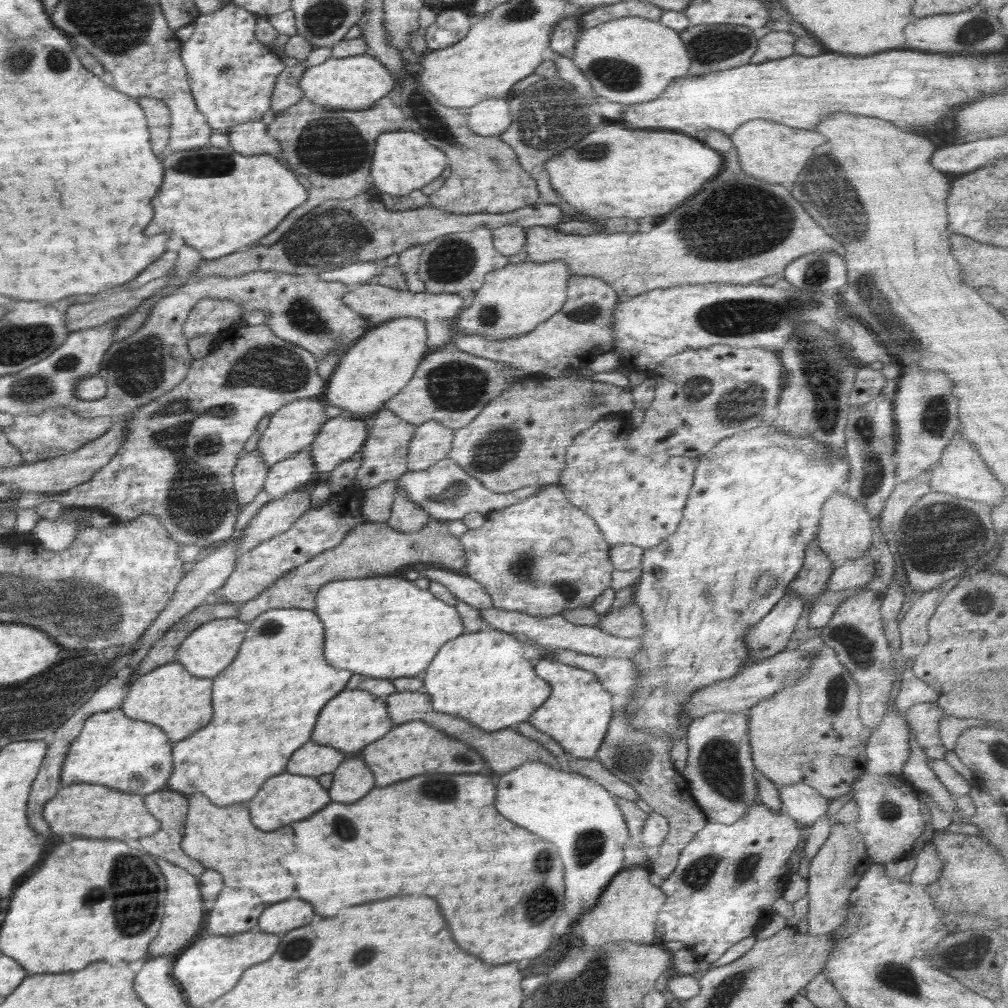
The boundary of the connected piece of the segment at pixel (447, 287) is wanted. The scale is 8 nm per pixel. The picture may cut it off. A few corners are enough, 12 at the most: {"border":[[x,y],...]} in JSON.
{"border":[[490,227],[424,245],[418,278],[432,294],[476,291],[509,264]]}

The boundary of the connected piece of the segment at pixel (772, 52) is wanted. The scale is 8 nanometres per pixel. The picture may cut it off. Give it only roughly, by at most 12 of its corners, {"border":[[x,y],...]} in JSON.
{"border":[[770,31],[758,39],[752,64],[796,54],[796,37]]}

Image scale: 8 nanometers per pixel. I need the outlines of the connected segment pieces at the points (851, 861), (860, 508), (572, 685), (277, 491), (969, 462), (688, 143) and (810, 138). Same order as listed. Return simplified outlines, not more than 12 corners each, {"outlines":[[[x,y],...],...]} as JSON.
{"outlines":[[[833,819],[808,868],[807,934],[834,935],[873,860]],[[846,490],[822,507],[818,547],[836,567],[872,548],[874,520]],[[544,658],[548,700],[528,722],[592,759],[612,697],[592,672]],[[310,448],[272,465],[263,489],[287,495],[312,480]],[[954,438],[930,488],[998,502],[1004,484],[978,452]],[[610,124],[546,162],[578,213],[670,214],[724,160]],[[749,120],[734,142],[746,174],[792,182],[829,142],[816,130]]]}

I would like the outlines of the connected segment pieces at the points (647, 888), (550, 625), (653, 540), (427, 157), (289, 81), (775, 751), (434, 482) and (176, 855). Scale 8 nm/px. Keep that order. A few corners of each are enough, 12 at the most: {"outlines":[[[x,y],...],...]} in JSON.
{"outlines":[[[621,869],[575,929],[585,946],[652,944],[665,894]],[[485,608],[479,616],[542,650],[616,658],[642,643],[576,626],[561,615]],[[607,414],[556,485],[610,546],[679,526],[699,459],[630,451]],[[402,128],[375,141],[372,186],[421,190],[448,165],[444,152]],[[306,66],[278,75],[270,102],[280,114],[304,97],[298,85]],[[824,644],[748,710],[754,766],[838,804],[873,732]],[[444,457],[397,478],[430,520],[483,515],[546,485],[495,493]],[[162,788],[145,795],[160,830],[133,841],[197,879],[200,862],[182,849],[189,799]]]}

